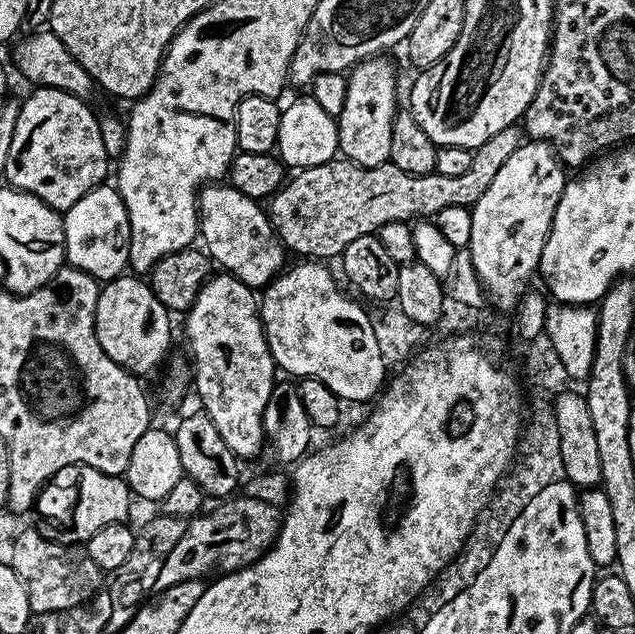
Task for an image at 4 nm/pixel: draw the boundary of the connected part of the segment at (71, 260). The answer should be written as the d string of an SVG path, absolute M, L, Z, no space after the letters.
M99 185L84 193L84 197L62 215L66 263L99 281L117 279L130 262L128 209L117 186L106 186Z

